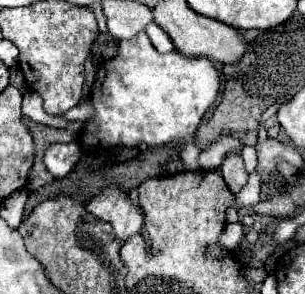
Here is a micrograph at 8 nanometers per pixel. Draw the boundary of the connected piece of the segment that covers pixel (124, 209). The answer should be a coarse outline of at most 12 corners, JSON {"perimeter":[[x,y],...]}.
{"perimeter":[[116,188],[88,202],[86,210],[108,222],[122,244],[140,232],[144,214]]}

